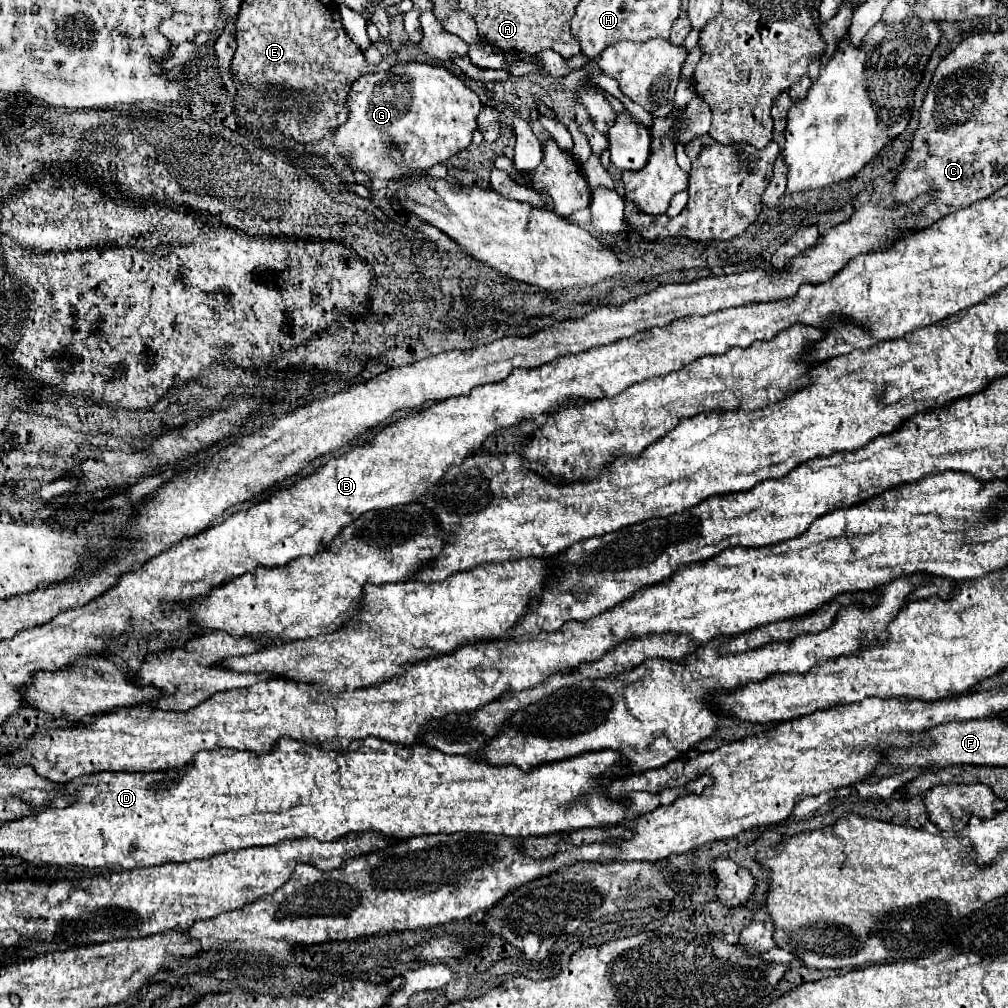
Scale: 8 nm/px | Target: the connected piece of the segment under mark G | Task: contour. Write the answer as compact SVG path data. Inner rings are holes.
M419 62L397 64L389 72L361 76L347 96L349 118L333 132L333 142L341 148L349 168L367 174L371 180L395 180L403 174L425 172L439 162L447 162L453 154L471 144L471 134L477 128L477 114L481 110L479 96L469 90L463 80L455 78L441 66L429 66ZM399 152L401 160L393 160L391 154Z

